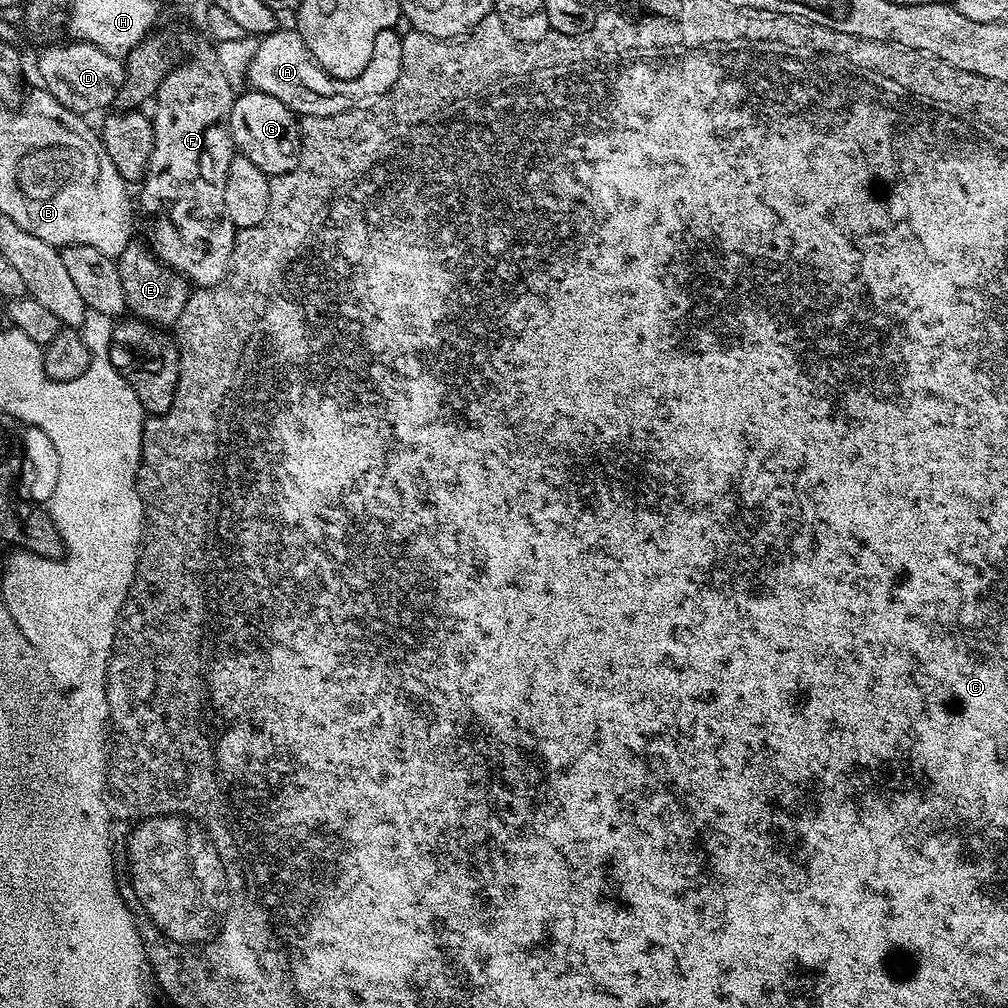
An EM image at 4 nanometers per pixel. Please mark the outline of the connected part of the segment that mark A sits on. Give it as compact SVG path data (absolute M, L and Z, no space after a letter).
M291 27L283 28L263 37L257 43L254 58L250 58L246 84L249 89L278 98L278 102L300 116L333 116L359 109L385 96L394 82L398 82L398 74L402 74L404 37L399 36L394 28L382 30L382 34L374 38L374 55L366 65L366 70L362 70L358 78L349 80L326 74L326 70L318 66L310 50L306 50L306 42L302 42L298 33Z

